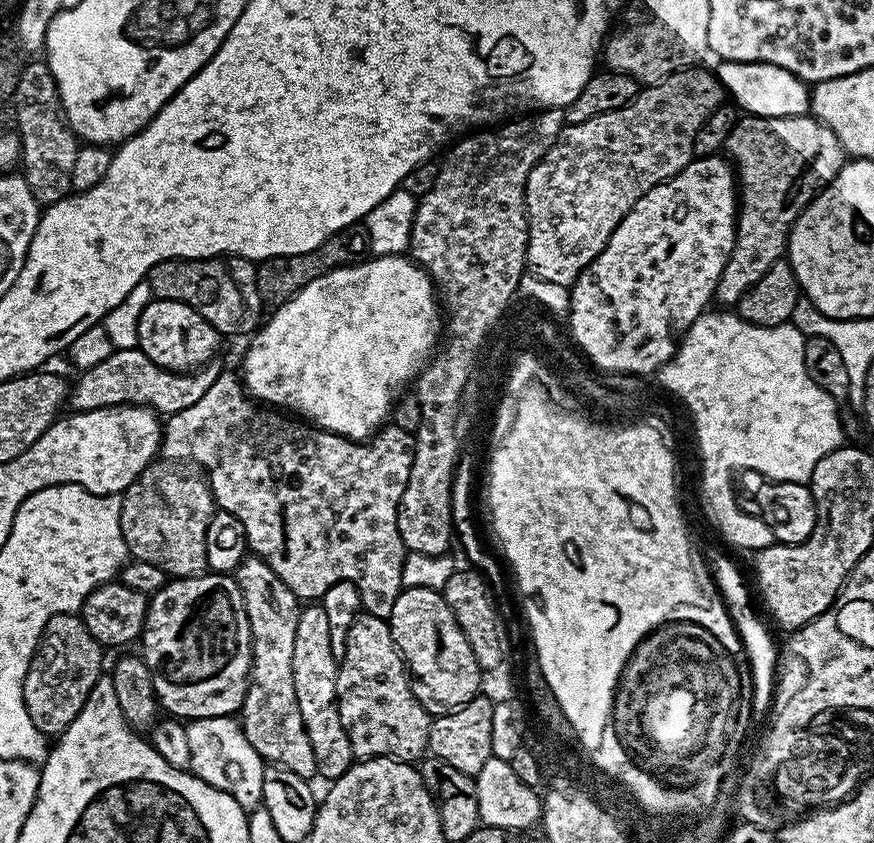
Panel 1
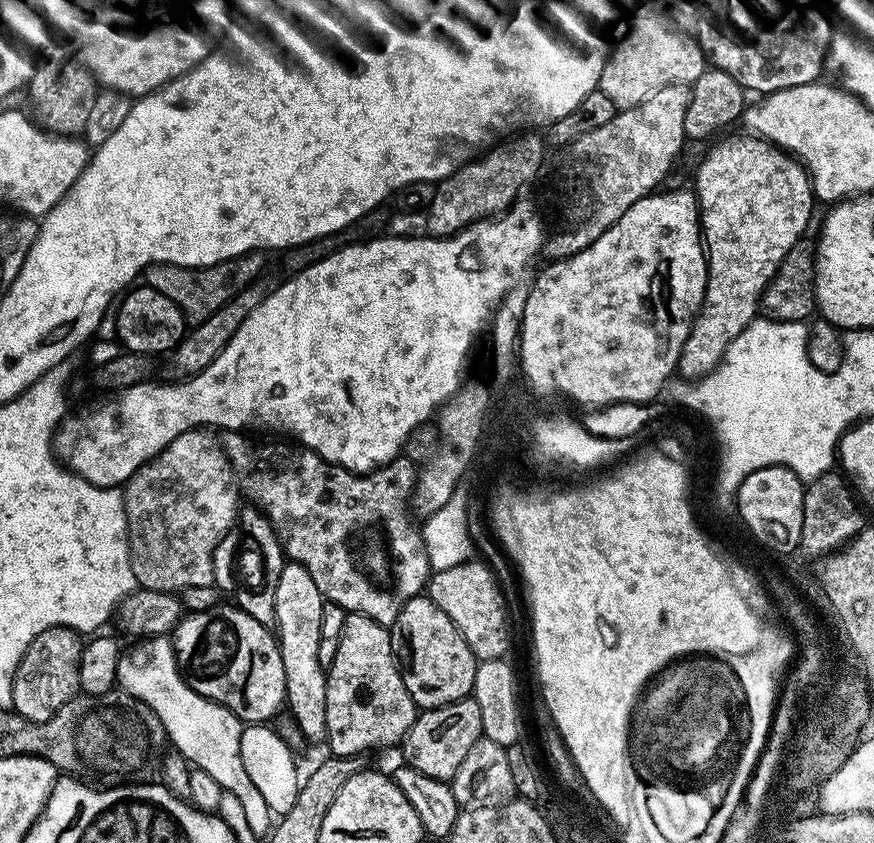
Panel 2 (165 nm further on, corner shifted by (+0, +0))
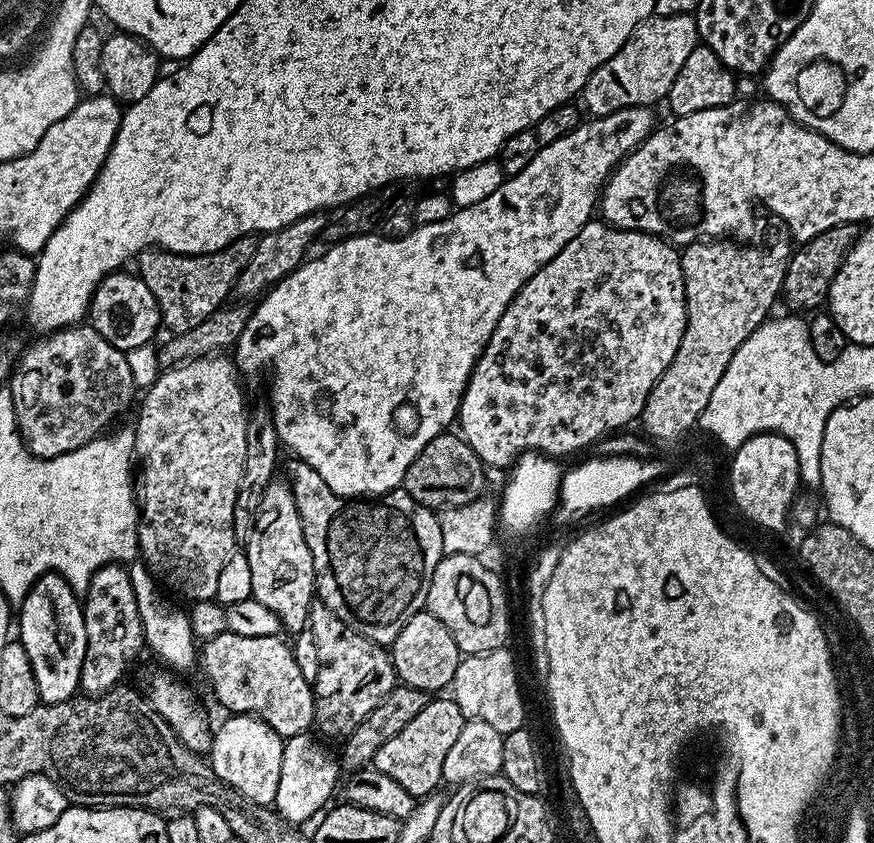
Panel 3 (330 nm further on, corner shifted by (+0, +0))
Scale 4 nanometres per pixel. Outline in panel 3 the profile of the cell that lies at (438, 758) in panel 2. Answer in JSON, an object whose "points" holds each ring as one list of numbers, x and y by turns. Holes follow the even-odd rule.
{"points":[[444,698,429,699,426,710,422,710,422,714,415,716,395,738,390,738,390,742,381,746,372,759,375,768,382,770,382,774,390,774,394,782,399,782,409,794,417,798,433,795,439,789,436,787,441,787,446,754,450,754,458,734,462,734,466,719,455,700,440,699]]}

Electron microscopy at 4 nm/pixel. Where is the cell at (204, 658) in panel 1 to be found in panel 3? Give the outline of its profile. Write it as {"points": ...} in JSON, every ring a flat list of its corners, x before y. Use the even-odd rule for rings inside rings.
{"points":[[226,630,218,634,218,638,203,641,198,652,199,667,204,667,208,675,208,684,216,695,216,700,232,714,257,716,273,728,281,738,297,736,308,732,313,727,316,718,316,694,313,685,302,678,302,670,298,670,298,662,294,662,291,647,281,641,281,637,242,637,241,634]]}

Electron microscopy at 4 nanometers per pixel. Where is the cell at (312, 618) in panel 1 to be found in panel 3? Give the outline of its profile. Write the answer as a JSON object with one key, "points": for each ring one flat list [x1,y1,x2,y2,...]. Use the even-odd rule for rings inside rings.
{"points":[[273,479,262,494,254,513,252,530,246,537,246,555,250,562,252,598,278,616,285,633,299,634,307,629,308,615,317,595,316,571,310,546,306,546,294,494,291,487,281,480]]}

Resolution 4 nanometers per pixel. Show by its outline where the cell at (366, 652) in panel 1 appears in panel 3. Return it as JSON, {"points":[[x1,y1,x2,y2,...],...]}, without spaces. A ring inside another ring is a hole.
{"points":[[319,602,313,603,310,610,307,631,314,634,314,646,318,646,318,678,314,682,315,727,317,729,320,727,319,735,321,737,340,736,339,738,346,738,356,729,358,722,362,722,362,718,366,718,366,714,370,714,370,710,374,710,374,706,378,706,378,702,382,702,382,698,386,698,386,694,390,694,390,690,397,687,398,681,392,665,392,657,385,645,376,644,370,638,358,634,353,628,346,626,346,622,342,622,342,618,338,618,338,614,334,614,334,610,330,610]]}

